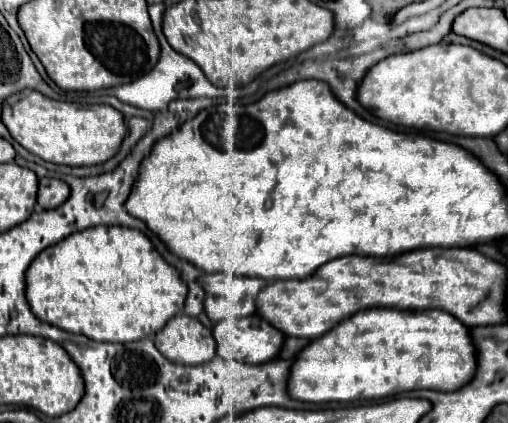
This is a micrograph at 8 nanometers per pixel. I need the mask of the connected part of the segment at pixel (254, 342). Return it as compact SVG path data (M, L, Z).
M250 315L234 321L218 321L212 329L214 339L218 343L218 355L222 359L236 359L242 363L262 365L278 357L282 345L284 345L284 333L280 333L276 327L272 327L268 321L264 321L260 315Z

